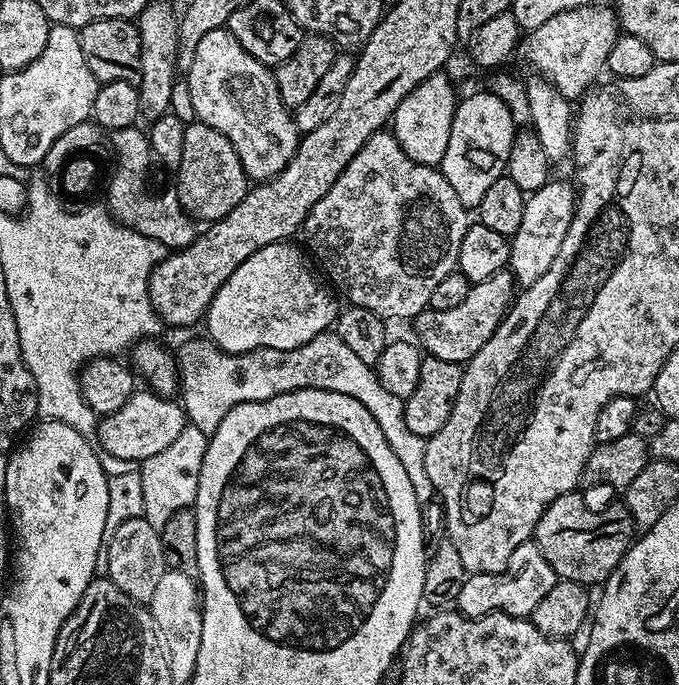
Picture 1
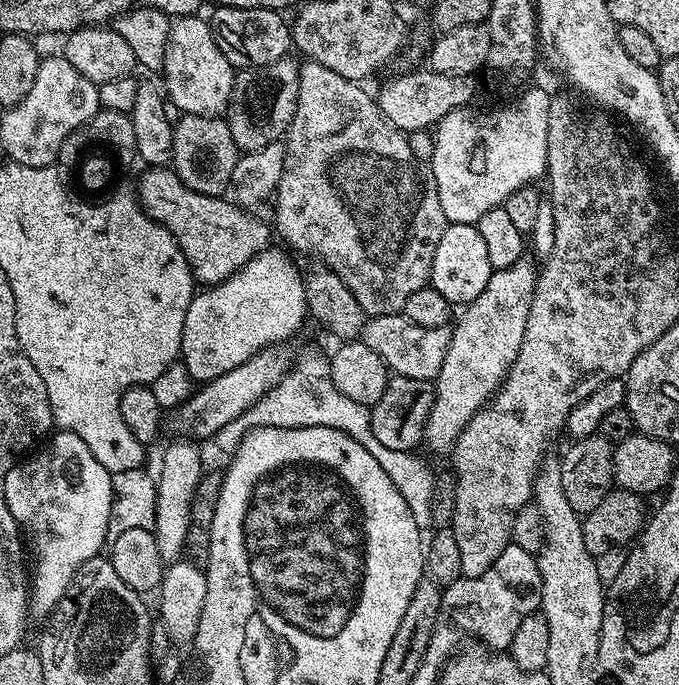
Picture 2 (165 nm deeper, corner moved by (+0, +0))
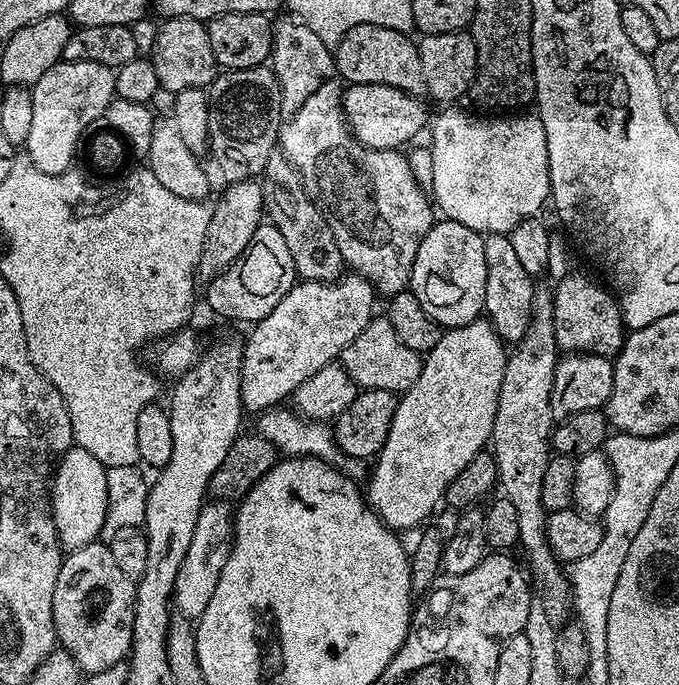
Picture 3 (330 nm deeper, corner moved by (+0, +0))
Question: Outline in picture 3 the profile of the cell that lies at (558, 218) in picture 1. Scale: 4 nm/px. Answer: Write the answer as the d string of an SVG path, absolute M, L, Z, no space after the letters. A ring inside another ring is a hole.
M477 318L466 326L447 329L441 335L438 346L423 357L414 386L397 399L386 442L374 458L366 480L366 499L387 528L421 527L425 523L423 520L428 515L429 519L441 507L450 482L458 478L458 473L468 465L470 458L489 447L508 357L505 342L487 318Z

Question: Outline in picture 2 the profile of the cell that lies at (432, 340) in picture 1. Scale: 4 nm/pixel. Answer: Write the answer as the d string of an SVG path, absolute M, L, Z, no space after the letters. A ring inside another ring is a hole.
M402 314L368 318L362 331L362 343L368 346L370 350L374 350L374 354L378 354L378 358L382 358L382 362L388 367L389 373L430 381L435 381L436 376L442 370L442 362L446 362L446 350L450 346L451 337L451 327L427 328L426 326L418 326L407 320Z

